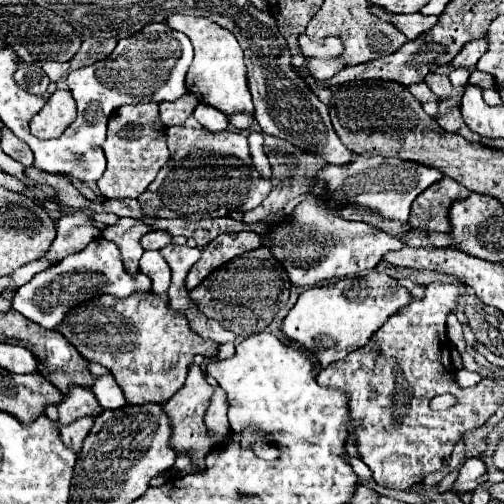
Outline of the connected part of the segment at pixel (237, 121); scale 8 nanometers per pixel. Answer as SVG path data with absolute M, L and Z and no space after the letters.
M234 114L230 116L230 124L236 128L236 130L248 130L254 122L254 116L252 114Z

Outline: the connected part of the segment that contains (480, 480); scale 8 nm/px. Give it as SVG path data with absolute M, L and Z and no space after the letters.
M468 458L464 462L464 466L460 468L458 480L454 482L454 486L450 488L452 492L472 492L476 486L484 484L488 480L488 472L486 472L486 464L480 458Z

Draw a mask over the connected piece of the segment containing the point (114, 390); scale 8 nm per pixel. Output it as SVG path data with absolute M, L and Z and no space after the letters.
M114 376L96 378L96 384L92 386L92 392L96 394L96 398L98 398L98 402L102 404L104 410L118 410L118 408L126 406L126 398L124 398L120 386L116 384Z

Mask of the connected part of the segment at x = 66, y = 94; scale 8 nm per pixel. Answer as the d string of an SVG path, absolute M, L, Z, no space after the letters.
M56 90L44 108L30 120L30 132L36 138L58 138L74 122L76 104L70 90Z

